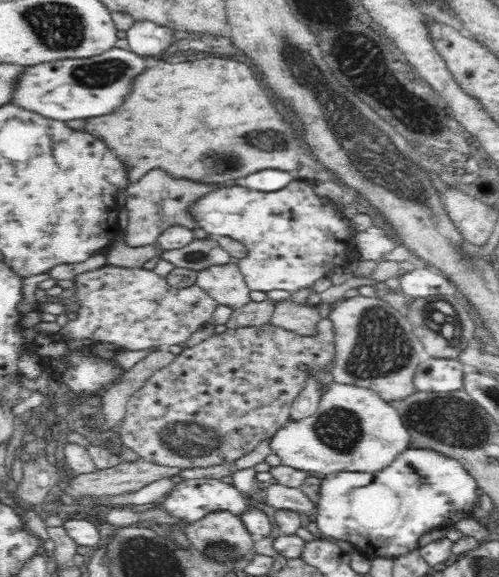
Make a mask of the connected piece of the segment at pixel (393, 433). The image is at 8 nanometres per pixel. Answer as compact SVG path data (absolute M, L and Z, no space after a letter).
M333 381L323 387L316 412L308 418L288 422L271 437L271 449L281 458L281 464L305 472L317 472L328 477L344 472L374 474L388 468L410 446L410 434L400 419L399 410L384 400L371 387L354 386Z

